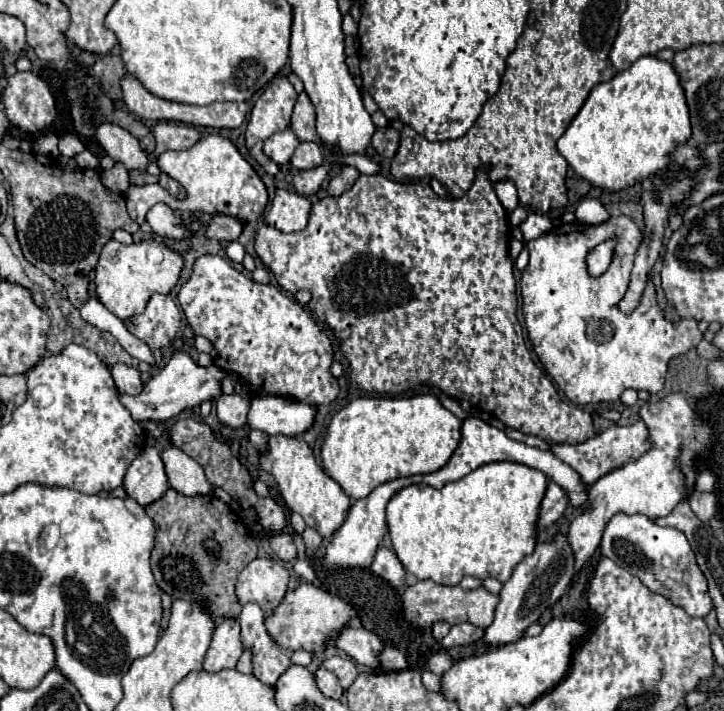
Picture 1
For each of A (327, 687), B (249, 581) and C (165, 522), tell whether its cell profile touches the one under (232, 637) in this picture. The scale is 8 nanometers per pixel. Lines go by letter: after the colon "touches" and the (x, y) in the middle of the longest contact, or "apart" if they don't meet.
A: apart
B: apart
C: touches (227, 618)

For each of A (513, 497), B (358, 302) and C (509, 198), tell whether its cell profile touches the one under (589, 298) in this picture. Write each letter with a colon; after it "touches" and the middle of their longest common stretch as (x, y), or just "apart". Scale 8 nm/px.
A: apart
B: touches (569, 401)
C: apart

